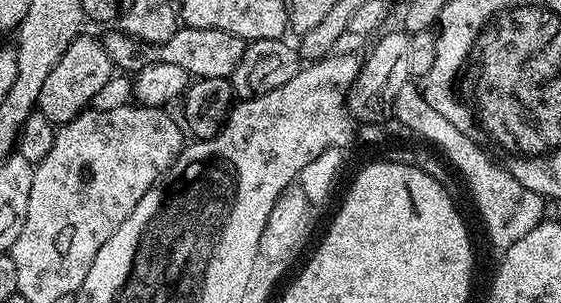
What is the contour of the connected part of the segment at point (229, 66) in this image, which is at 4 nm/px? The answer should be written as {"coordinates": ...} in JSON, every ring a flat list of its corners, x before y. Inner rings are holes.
{"coordinates":[[179,27,176,35,163,45,146,45,126,33,115,31,101,38,102,45,113,59,115,66,122,71,137,71,152,63,176,63,176,67,184,67,191,78,220,79,229,78,236,71,236,63,240,63,240,55,244,55,248,42,219,29,187,29]]}

